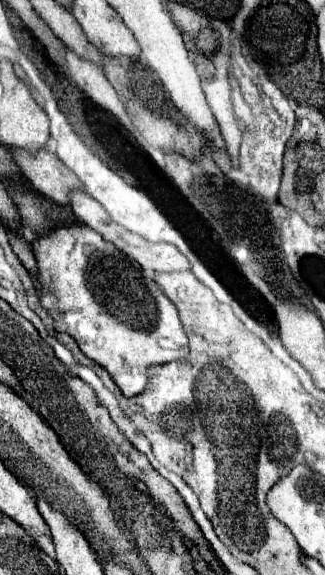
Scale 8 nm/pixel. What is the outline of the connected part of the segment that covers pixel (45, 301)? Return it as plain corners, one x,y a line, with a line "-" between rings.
72,225
42,235
34,243
34,255
38,261
38,283
42,307
54,319
56,333
68,333
78,341
80,351
104,367
122,395
136,397
144,393
148,385
148,367
164,365
168,361
188,359
188,337
178,319
178,311
172,301
158,289
158,285
144,277
140,265
104,241
96,231
84,225

